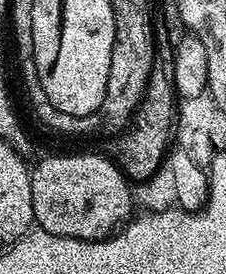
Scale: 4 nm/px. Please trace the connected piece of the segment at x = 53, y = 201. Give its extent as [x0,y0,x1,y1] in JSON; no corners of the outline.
[30,154,133,242]

